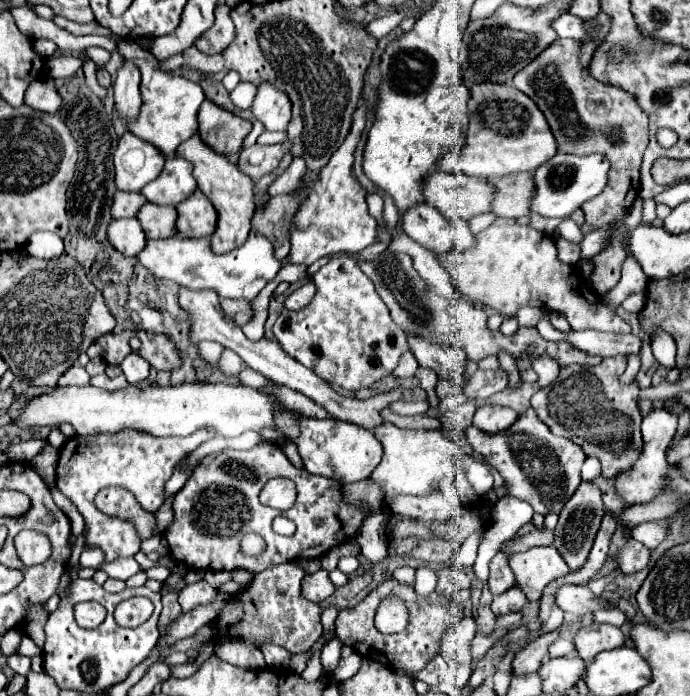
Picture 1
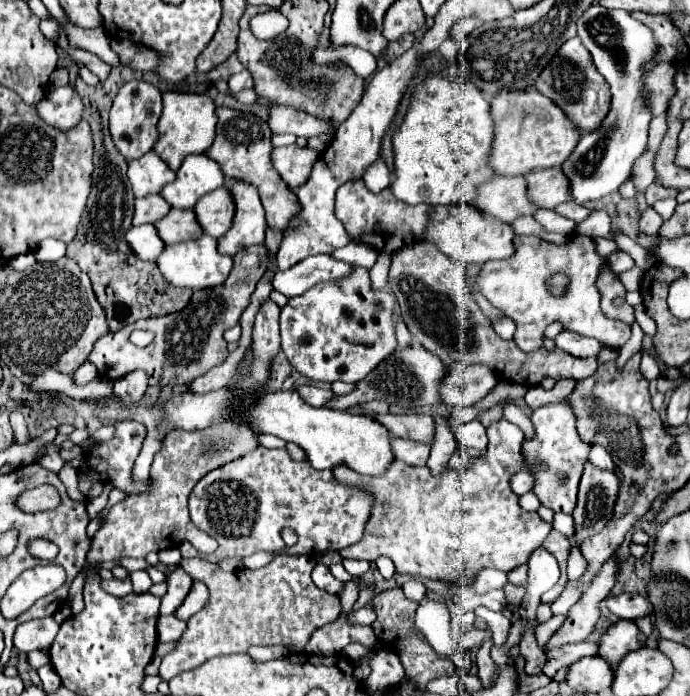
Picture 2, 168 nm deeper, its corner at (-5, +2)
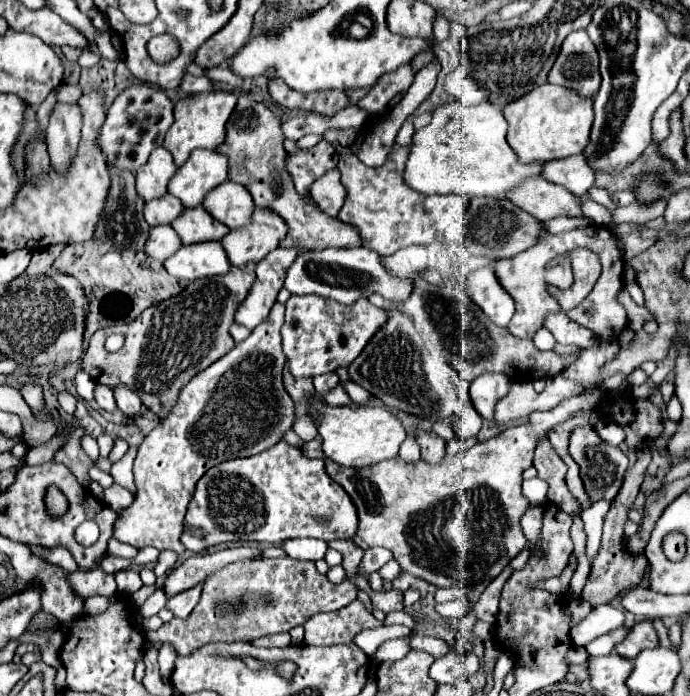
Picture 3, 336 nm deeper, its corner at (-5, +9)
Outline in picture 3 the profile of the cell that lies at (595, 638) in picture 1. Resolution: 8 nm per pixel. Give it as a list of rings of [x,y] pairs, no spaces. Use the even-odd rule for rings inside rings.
[[[639,621],[633,625],[627,639],[615,647],[615,651],[621,657],[635,659],[643,649],[653,649],[653,647],[659,647],[659,637],[657,637],[653,623],[651,621]]]

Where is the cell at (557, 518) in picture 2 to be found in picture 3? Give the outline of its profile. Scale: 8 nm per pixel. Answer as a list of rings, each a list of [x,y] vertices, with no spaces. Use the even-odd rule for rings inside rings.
[[[597,501],[589,509],[583,511],[583,523],[585,523],[585,533],[587,533],[587,557],[593,559],[599,551],[601,545],[601,527],[603,527],[603,517],[609,509],[609,501]]]

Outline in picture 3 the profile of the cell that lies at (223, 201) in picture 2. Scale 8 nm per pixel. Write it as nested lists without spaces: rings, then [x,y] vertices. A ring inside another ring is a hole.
[[[225,181],[221,183],[221,187],[209,191],[203,207],[229,229],[237,229],[251,223],[255,203],[249,191],[245,191],[245,187],[233,181]]]

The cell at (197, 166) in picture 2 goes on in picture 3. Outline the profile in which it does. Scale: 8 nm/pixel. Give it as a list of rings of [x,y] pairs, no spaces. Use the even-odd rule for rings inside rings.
[[[195,149],[189,161],[177,169],[175,177],[169,181],[169,193],[183,201],[185,207],[197,207],[203,203],[205,195],[227,181],[229,159],[223,153]]]

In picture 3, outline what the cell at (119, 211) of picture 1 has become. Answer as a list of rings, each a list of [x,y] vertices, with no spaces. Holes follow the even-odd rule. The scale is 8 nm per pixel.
[[[171,193],[163,195],[161,199],[153,199],[145,203],[145,221],[153,227],[153,225],[171,225],[173,219],[177,219],[183,211],[183,203],[173,197]]]

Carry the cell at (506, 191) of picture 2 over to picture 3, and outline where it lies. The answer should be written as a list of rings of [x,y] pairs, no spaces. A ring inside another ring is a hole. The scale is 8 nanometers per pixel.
[[[543,177],[527,179],[521,187],[507,193],[507,199],[541,221],[549,221],[559,215],[563,217],[583,215],[579,197],[575,197],[557,183],[549,183]]]

